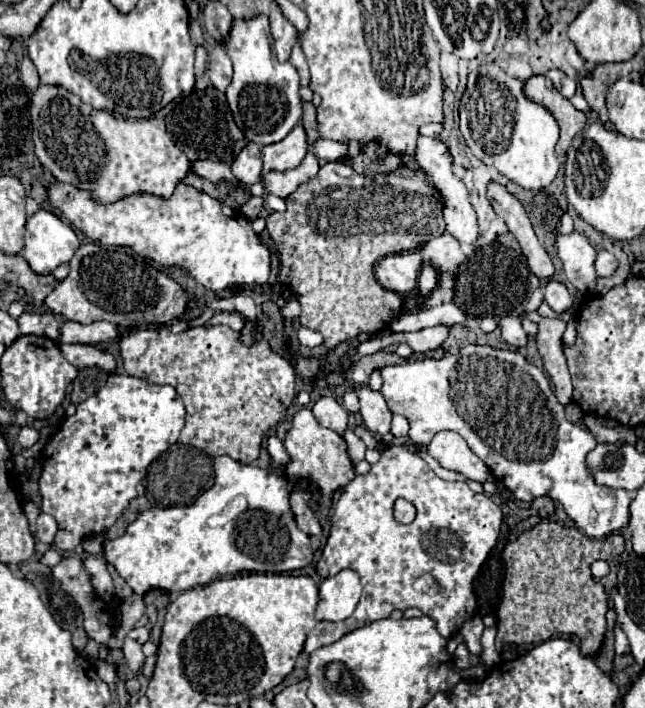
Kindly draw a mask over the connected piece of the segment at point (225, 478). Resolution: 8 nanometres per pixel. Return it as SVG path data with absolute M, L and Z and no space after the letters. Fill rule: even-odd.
M227 454L213 458L215 484L189 506L149 508L127 526L125 534L105 542L105 560L115 566L117 574L143 596L149 588L167 592L183 592L193 586L209 584L219 576L233 576L239 572L289 572L311 564L313 550L309 536L297 528L295 514L289 506L293 482L285 474L269 472L259 466L243 464Z

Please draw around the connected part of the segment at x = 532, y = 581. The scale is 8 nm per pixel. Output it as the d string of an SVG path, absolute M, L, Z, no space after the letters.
M543 518L533 528L519 534L515 542L503 548L505 560L505 582L503 598L497 610L497 638L507 644L541 644L553 636L575 634L581 640L581 654L593 658L603 644L605 636L605 612L609 608L609 596L601 582L591 576L591 564L597 560L617 560L625 550L625 540L621 534L609 534L605 538L593 540L577 528L561 526L559 522Z

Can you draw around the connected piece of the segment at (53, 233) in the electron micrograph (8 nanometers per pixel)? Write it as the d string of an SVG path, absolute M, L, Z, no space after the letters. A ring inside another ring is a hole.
M39 210L35 212L25 226L25 248L23 248L23 258L29 262L31 270L35 274L51 274L57 266L67 264L75 250L79 248L79 238L73 232L73 228L69 224L65 224L63 220L59 220L53 212L47 210Z

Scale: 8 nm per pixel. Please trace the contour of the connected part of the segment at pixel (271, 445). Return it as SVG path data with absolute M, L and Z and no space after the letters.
M270 435L267 440L267 450L271 454L271 458L277 462L277 464L287 464L291 458L283 446L283 440L279 440L276 435Z

